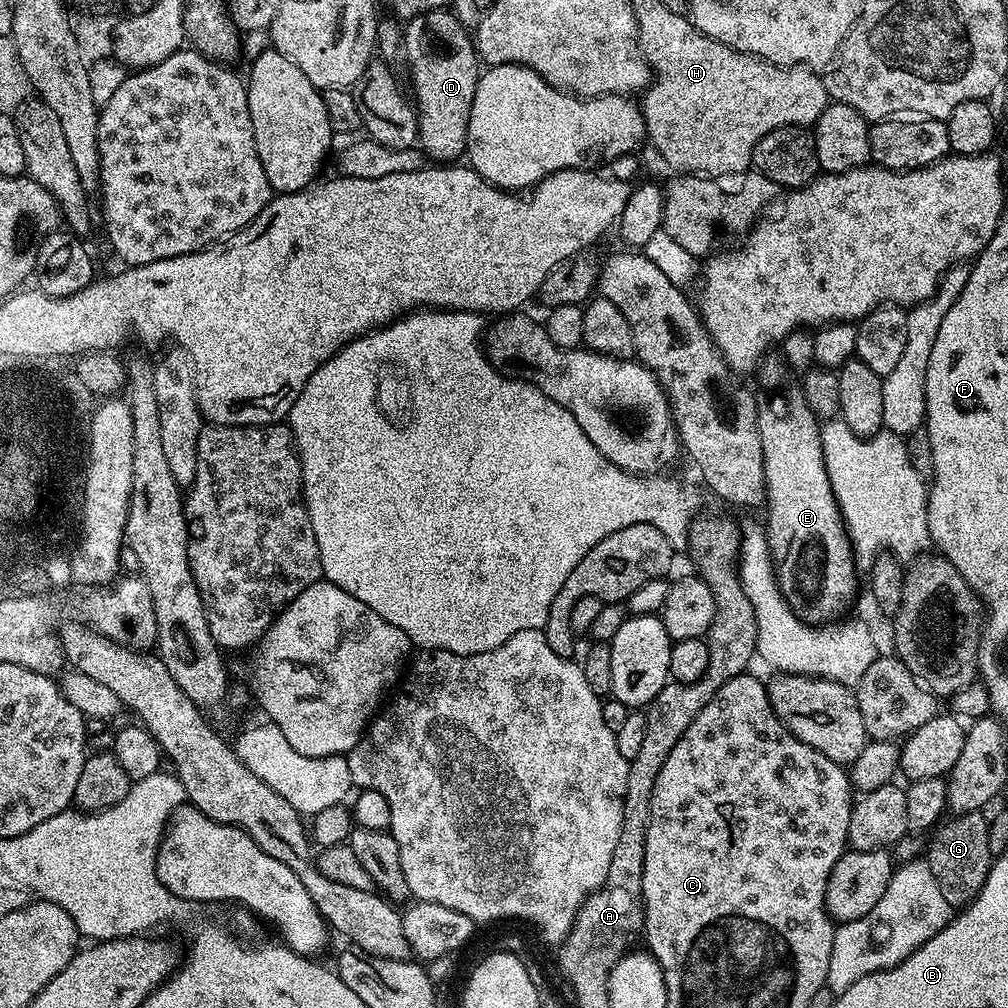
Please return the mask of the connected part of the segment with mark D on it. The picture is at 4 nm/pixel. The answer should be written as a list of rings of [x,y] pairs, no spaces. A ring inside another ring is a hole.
[[[452,10],[423,12],[421,16],[413,16],[411,20],[407,21],[402,32],[402,46],[406,48],[408,54],[408,68],[412,71],[412,88],[416,91],[414,104],[418,109],[418,123],[420,126],[419,147],[429,161],[459,161],[456,159],[459,156],[463,157],[468,147],[470,110],[474,106],[474,90],[478,86],[482,75],[482,68],[476,55],[473,33],[469,29],[468,32],[464,29],[463,22],[452,13]]]

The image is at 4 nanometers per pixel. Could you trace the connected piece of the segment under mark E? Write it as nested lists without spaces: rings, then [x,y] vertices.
[[[765,355],[758,365],[758,377],[768,391],[768,401],[759,405],[756,414],[766,474],[768,549],[772,552],[776,583],[792,613],[805,622],[832,622],[841,615],[844,603],[856,596],[858,565],[824,465],[821,425],[806,406],[804,389],[797,377],[792,377],[795,375],[787,362],[772,355]]]

